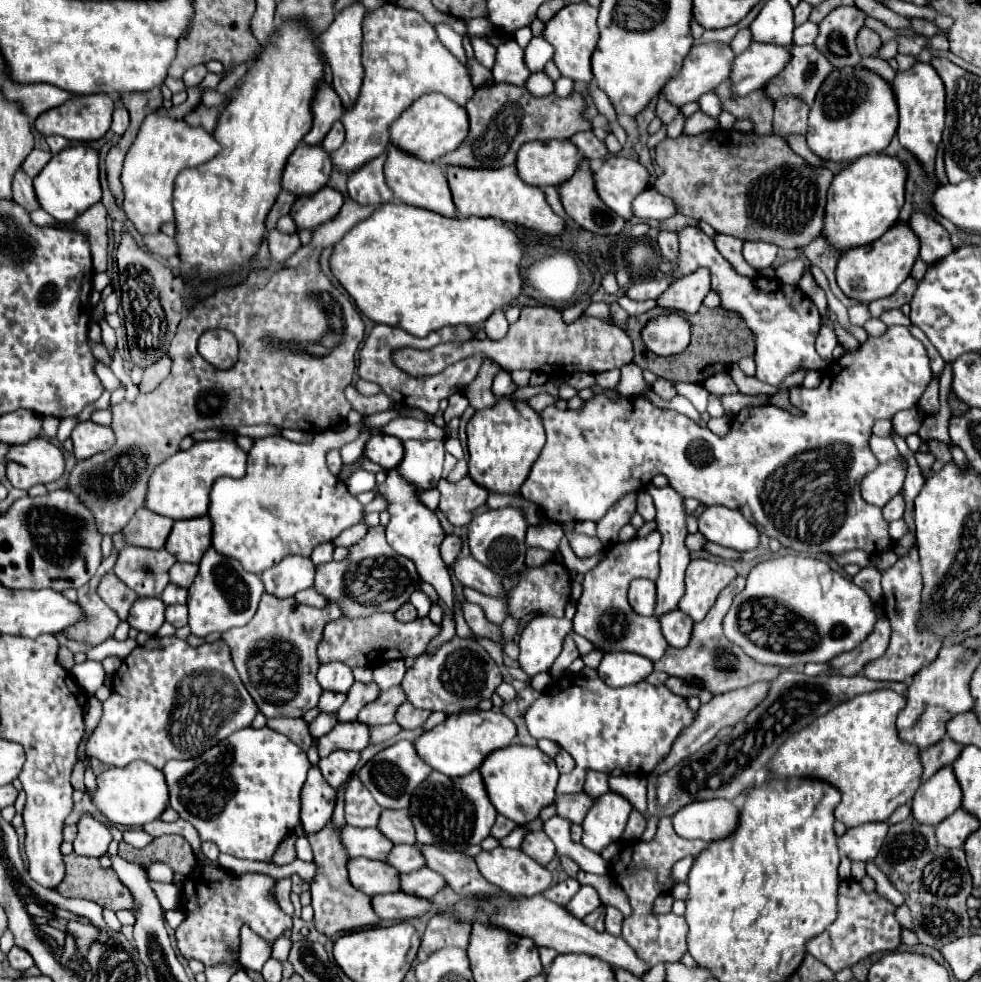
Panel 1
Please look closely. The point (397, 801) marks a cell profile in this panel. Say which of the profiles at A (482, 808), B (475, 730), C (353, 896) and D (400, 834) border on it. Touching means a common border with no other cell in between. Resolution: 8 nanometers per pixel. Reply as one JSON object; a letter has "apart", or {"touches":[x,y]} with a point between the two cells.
{"A":{"touches":[416,788]},"B":{"touches":[421,758]},"C":"apart","D":{"touches":[394,808]}}

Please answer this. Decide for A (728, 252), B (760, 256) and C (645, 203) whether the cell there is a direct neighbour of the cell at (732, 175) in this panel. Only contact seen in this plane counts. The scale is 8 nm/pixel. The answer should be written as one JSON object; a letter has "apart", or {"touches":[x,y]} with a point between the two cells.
{"A":{"touches":[731,236]},"B":{"touches":[763,240]},"C":{"touches":[667,196]}}

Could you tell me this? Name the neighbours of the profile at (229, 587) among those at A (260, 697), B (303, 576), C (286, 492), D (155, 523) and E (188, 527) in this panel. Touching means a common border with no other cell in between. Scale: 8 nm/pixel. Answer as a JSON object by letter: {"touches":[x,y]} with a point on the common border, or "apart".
{"A":{"touches":[249,621]},"B":{"touches":[262,583]},"C":{"touches":[237,560]},"D":"apart","E":{"touches":[204,554]}}

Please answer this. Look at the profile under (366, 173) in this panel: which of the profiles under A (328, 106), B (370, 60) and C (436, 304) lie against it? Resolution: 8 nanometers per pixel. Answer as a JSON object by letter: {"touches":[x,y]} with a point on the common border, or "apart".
{"A":"apart","B":{"touches":[365,163]},"C":{"touches":[385,203]}}

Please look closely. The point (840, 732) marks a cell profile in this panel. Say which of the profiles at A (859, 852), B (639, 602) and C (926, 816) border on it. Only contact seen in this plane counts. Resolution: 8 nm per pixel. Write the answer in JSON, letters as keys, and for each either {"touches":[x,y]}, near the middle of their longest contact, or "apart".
{"A":{"touches":[867,822]},"B":"apart","C":{"touches":[915,792]}}

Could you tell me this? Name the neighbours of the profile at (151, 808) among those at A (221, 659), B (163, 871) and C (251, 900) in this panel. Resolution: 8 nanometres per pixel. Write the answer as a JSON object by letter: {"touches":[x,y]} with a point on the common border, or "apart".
{"A":{"touches":[136,760]},"B":"apart","C":{"touches":[149,821]}}

